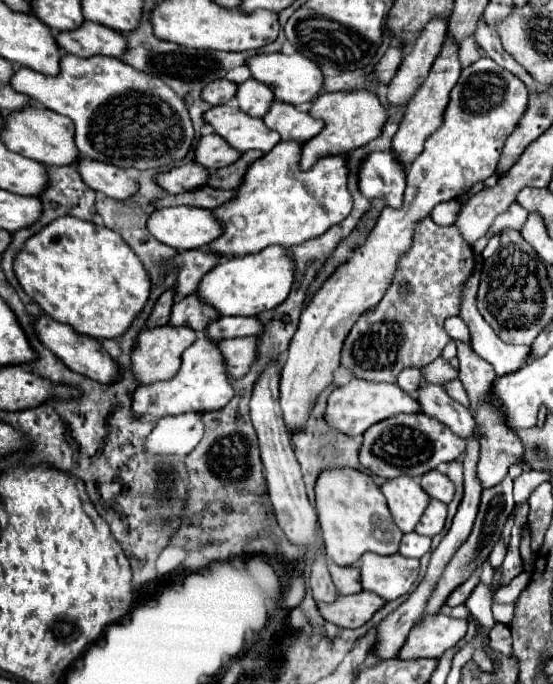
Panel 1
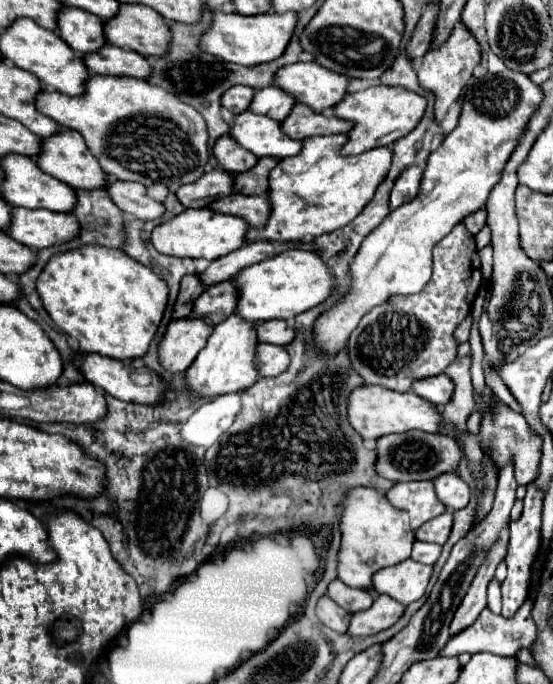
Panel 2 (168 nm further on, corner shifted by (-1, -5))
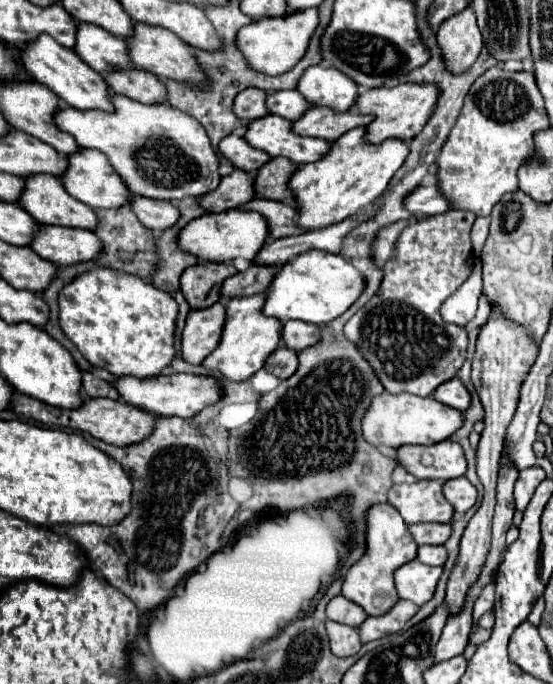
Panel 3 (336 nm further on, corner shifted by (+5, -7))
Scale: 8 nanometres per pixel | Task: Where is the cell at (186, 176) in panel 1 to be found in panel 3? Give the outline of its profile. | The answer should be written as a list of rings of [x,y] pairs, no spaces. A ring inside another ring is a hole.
[[[236,168],[232,174],[220,178],[220,184],[214,192],[198,196],[198,202],[208,212],[224,212],[238,208],[250,198],[254,198],[254,190],[250,190],[250,174]]]

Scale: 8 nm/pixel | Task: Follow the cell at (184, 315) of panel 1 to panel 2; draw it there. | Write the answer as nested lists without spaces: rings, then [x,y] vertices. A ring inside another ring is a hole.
[[[232,280],[212,284],[204,290],[204,294],[196,300],[192,316],[204,318],[208,324],[216,326],[224,322],[236,310],[236,286]]]

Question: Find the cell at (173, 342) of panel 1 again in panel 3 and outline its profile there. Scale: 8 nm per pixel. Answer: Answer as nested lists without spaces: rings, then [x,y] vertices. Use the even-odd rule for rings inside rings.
[[[216,302],[204,310],[190,310],[182,330],[182,360],[186,364],[200,364],[218,344],[226,304]]]

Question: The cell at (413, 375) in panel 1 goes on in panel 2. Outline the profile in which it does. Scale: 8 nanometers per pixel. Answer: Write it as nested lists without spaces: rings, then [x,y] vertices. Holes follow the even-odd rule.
[[[438,374],[438,376],[432,376],[432,378],[424,378],[420,382],[414,382],[414,388],[412,388],[418,396],[434,402],[434,404],[448,404],[452,394],[454,394],[454,382],[450,376],[446,374]]]

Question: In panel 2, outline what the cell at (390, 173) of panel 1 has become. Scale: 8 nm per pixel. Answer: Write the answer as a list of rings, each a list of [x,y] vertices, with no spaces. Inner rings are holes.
[[[414,166],[414,168],[404,170],[404,172],[398,176],[398,180],[396,180],[394,188],[392,188],[392,196],[390,196],[390,208],[392,208],[392,210],[418,196],[422,174],[424,174],[424,170],[418,168],[418,166]]]

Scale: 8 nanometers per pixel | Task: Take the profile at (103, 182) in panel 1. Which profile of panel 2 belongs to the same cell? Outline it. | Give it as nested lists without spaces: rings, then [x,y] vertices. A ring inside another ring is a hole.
[[[114,180],[108,184],[106,192],[120,210],[124,210],[128,216],[134,216],[138,220],[156,220],[166,210],[164,204],[152,200],[146,194],[146,188],[140,182]]]

